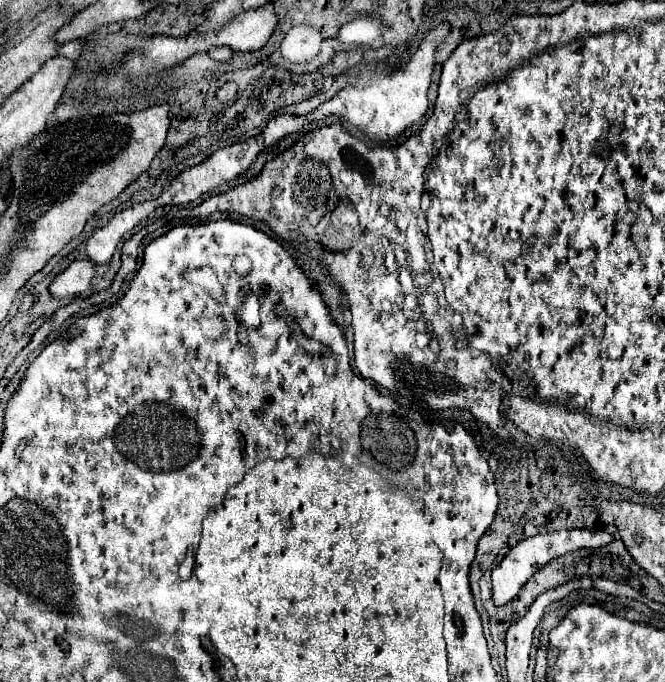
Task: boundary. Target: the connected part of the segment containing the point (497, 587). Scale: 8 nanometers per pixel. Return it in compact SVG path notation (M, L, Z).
M589 529L555 531L555 533L535 535L535 537L519 541L515 547L511 547L507 557L493 571L493 603L495 605L507 605L519 593L519 589L529 581L529 577L533 573L537 573L541 565L547 565L551 559L561 557L561 555L571 553L571 551L577 551L577 549L599 549L611 541L613 541L613 535L607 533L605 529L601 529L601 531L589 531Z

